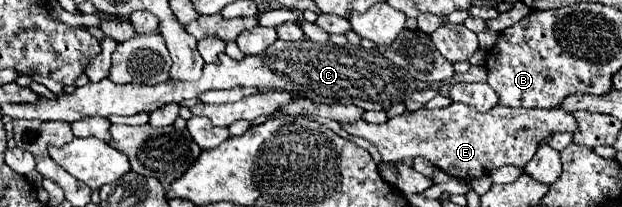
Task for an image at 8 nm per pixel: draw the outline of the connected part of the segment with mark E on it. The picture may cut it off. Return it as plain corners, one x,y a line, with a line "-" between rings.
451,103
443,109
421,107
417,111
393,117
383,125
355,121
341,123
341,127
349,135
371,141
379,149
383,161
425,157
437,169
453,177
475,179
489,175
493,169
503,165
525,167
525,163
535,155
537,147
543,141
547,141
553,133
573,133
577,129
577,121
571,113
565,113
561,109
513,109
497,105
487,113
479,113
469,105

